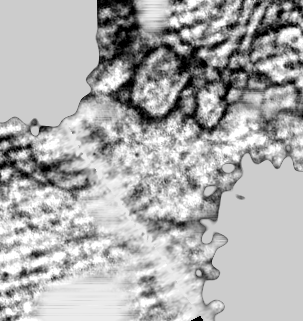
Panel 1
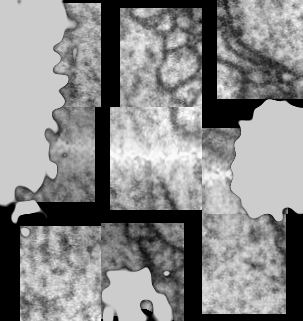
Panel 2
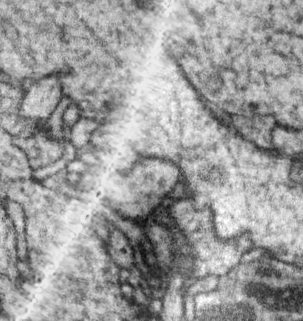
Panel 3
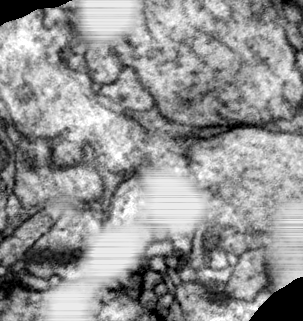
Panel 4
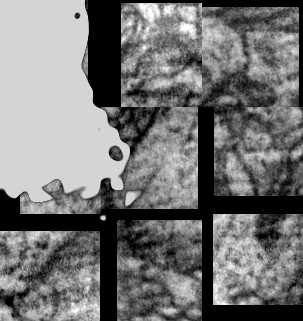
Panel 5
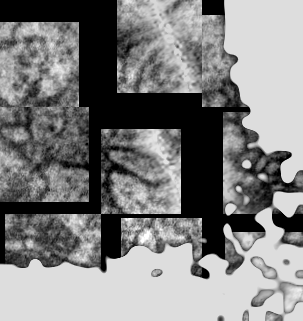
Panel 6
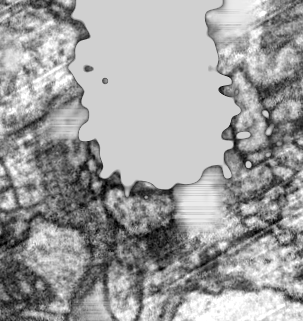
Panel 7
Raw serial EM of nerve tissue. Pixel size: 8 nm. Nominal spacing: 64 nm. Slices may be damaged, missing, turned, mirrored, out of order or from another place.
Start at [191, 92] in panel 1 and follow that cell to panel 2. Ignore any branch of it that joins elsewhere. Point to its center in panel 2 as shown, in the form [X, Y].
[186, 93]

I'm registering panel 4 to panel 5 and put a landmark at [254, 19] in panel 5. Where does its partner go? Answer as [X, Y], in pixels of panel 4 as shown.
[96, 122]

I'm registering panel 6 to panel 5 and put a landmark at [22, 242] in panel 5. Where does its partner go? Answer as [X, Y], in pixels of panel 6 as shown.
[43, 80]

